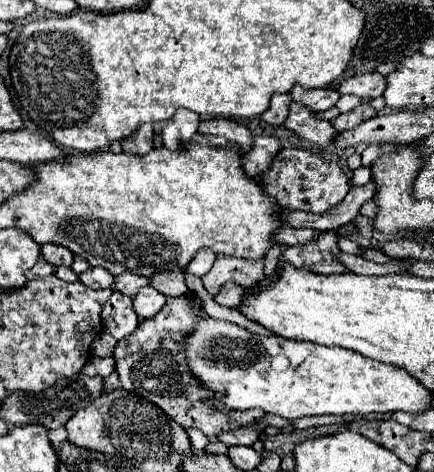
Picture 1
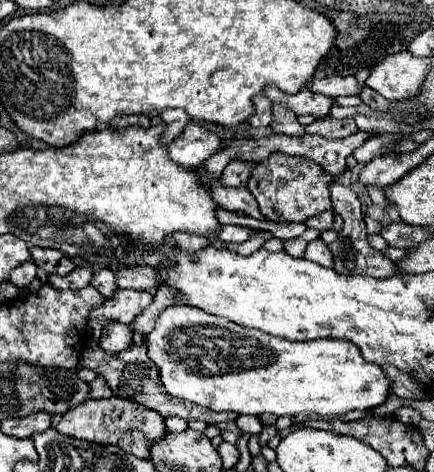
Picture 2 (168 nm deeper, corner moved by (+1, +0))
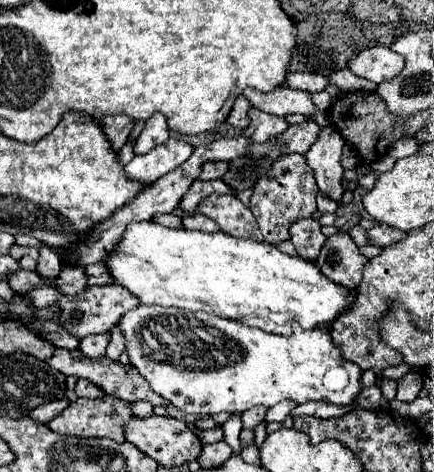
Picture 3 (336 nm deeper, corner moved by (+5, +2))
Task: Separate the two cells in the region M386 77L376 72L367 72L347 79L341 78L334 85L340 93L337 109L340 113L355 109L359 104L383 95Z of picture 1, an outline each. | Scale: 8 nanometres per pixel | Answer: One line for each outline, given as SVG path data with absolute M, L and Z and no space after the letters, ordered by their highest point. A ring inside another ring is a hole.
M367 72L347 79L341 78L334 85L334 89L343 95L356 95L363 99L380 97L386 86L386 77L376 72Z
M343 95L340 96L336 106L339 112L343 113L355 109L359 104L368 102L368 100L368 98L363 99L363 97L356 97L356 95Z

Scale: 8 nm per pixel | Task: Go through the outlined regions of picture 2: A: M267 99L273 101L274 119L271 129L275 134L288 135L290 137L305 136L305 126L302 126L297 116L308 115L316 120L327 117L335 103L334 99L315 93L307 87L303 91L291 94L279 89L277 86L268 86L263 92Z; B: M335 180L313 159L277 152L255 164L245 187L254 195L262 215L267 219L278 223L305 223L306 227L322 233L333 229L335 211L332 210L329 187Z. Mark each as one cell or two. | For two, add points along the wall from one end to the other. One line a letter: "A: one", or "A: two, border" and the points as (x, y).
A: two, border (274, 105), (276, 103), (285, 104), (296, 116)
B: two, border (331, 210), (328, 209), (310, 216), (305, 222)

